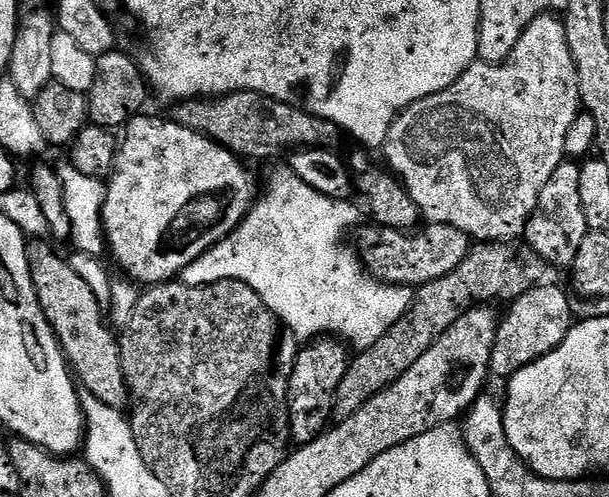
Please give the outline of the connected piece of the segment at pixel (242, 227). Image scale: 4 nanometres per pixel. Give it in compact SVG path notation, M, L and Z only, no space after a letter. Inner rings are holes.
M289 167L279 169L267 181L267 194L260 196L258 200L252 204L251 209L247 212L243 222L236 227L233 232L227 234L218 245L213 246L208 253L203 253L193 263L189 263L189 267L185 267L181 274L182 284L185 285L212 285L218 281L240 281L249 287L253 287L253 291L257 291L257 295L261 295L261 299L265 303L265 307L269 307L269 311L273 311L273 315L283 322L284 326L290 332L294 333L300 342L307 343L312 339L318 339L324 335L330 335L336 339L342 339L348 346L354 347L356 350L362 351L373 347L373 343L377 343L377 339L381 339L381 335L385 335L389 331L389 327L393 327L393 323L397 323L401 319L401 315L408 309L413 300L413 293L408 286L405 285L388 285L385 281L379 281L367 272L360 254L354 248L351 249L347 245L343 245L343 236L346 235L347 229L351 229L359 221L359 209L355 205L351 205L350 200L334 201L332 197L321 195L317 191L313 191L313 187L309 187L309 183L301 183L301 179L297 179L297 175Z

